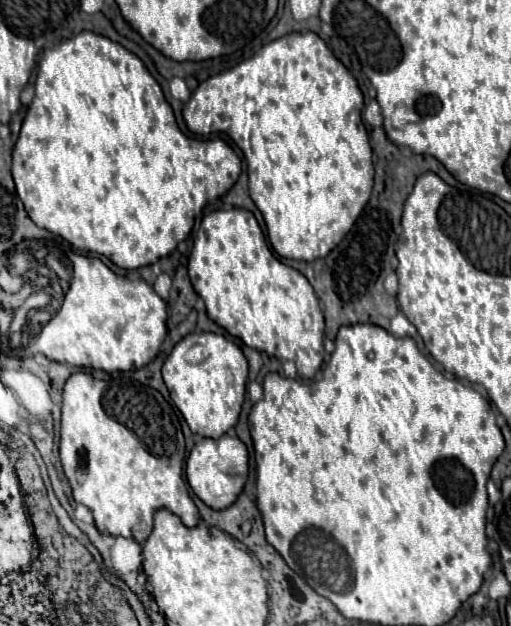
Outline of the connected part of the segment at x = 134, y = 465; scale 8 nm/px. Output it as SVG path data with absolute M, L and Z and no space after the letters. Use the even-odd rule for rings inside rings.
M84 371L72 373L68 377L62 403L60 459L64 473L72 485L74 501L86 505L94 513L98 531L144 541L152 531L152 519L158 509L174 511L186 527L198 525L200 513L188 493L188 485L182 473L186 447L178 417L178 409L174 409L158 389L140 381L140 371L118 373L116 385L112 381L112 387L110 381L96 379Z

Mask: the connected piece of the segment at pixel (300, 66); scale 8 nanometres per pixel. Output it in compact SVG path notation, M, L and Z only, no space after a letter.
M304 31L304 33L288 33L280 39L274 39L268 45L264 45L258 53L254 53L250 59L202 81L196 87L196 91L192 93L190 101L184 105L184 121L186 121L188 129L196 135L226 133L244 151L244 157L248 163L248 177L250 177L250 197L266 221L266 231L268 231L272 249L286 259L314 261L318 257L326 257L346 237L346 233L350 231L350 227L354 225L358 215L362 213L362 209L368 203L370 193L372 193L374 163L372 163L372 147L370 147L368 131L366 131L366 127L362 123L362 115L360 115L362 107L364 107L364 95L362 95L354 75L332 55L330 47L314 31Z

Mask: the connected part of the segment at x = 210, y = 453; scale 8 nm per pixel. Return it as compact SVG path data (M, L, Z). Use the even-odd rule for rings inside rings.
M222 435L220 439L202 439L190 451L186 461L186 479L192 491L212 509L230 507L242 493L248 479L248 449L238 437Z

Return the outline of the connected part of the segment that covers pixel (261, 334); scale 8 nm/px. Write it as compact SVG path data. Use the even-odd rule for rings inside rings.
M218 209L204 215L198 235L194 239L194 247L188 261L188 275L196 289L196 293L204 299L208 317L214 319L220 327L224 327L230 335L242 339L248 347L264 351L278 361L294 361L298 375L312 379L322 365L324 359L324 317L320 311L320 303L308 279L284 265L268 247L266 237L248 209Z

